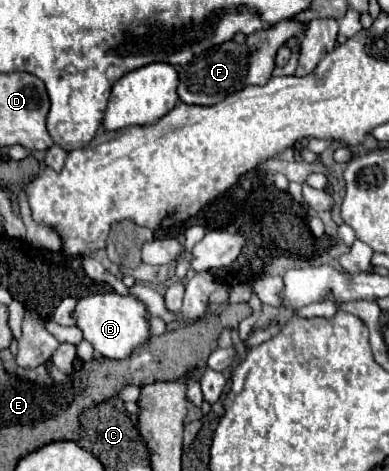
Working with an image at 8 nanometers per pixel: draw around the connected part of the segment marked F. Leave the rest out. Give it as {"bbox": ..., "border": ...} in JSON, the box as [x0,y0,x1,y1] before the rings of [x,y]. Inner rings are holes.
{"bbox":[176,21,306,105],"border":[[[278,21],[270,29],[256,31],[246,37],[246,43],[226,41],[220,47],[212,47],[192,59],[192,63],[184,67],[176,67],[180,83],[178,83],[178,97],[186,105],[216,105],[224,101],[226,95],[232,95],[246,85],[264,85],[274,71],[274,57],[278,47],[282,47],[290,37],[300,35],[306,31],[306,23],[298,21]]]}

